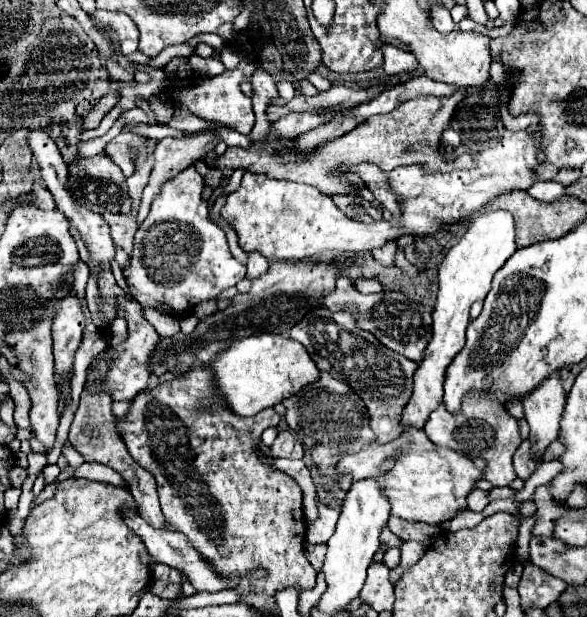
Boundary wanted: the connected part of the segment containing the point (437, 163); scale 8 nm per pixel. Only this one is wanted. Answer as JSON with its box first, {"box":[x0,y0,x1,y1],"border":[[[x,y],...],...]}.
{"box":[214,90,472,203],"border":[[[464,90],[456,92],[450,98],[436,98],[436,96],[418,96],[412,100],[406,100],[398,104],[390,114],[372,116],[366,124],[358,126],[356,130],[332,140],[320,144],[316,150],[312,150],[308,156],[300,156],[298,148],[294,146],[296,138],[282,138],[276,132],[270,132],[266,136],[266,142],[254,142],[250,148],[226,148],[224,154],[216,154],[214,168],[242,168],[252,170],[254,174],[266,174],[268,178],[282,178],[292,182],[304,182],[310,186],[316,186],[322,194],[360,194],[370,203],[374,202],[374,196],[368,186],[362,182],[352,182],[346,176],[342,176],[350,166],[358,166],[362,162],[376,164],[380,170],[390,172],[398,168],[400,164],[420,164],[424,170],[436,170],[436,172],[448,172],[458,168],[472,168],[472,158],[456,158],[454,162],[446,162],[438,150],[438,142],[444,130],[450,124],[452,112],[456,104],[466,96]]]}

